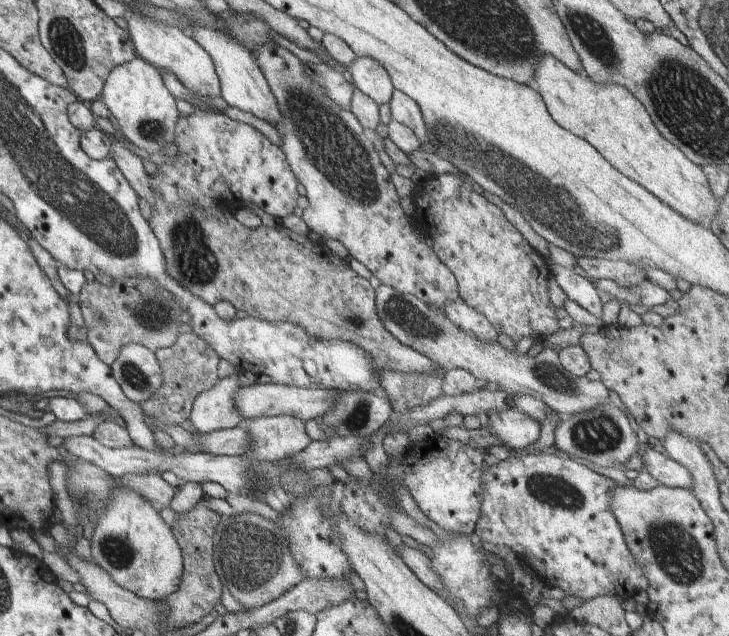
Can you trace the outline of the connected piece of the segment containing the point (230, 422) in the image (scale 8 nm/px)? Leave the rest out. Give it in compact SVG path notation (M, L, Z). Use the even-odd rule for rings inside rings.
M234 372L218 379L212 388L195 398L189 419L198 433L208 434L242 425L240 414L236 410L238 386L238 372Z

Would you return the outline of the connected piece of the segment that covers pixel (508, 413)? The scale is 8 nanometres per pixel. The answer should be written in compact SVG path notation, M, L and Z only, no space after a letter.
M506 408L500 412L490 412L485 426L488 434L495 436L498 442L502 441L500 445L515 450L538 440L541 422L515 408Z

